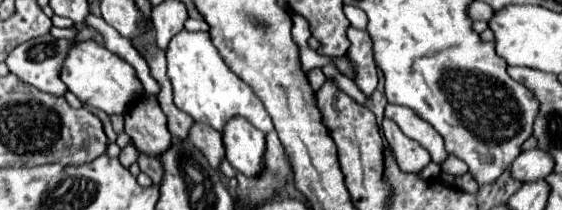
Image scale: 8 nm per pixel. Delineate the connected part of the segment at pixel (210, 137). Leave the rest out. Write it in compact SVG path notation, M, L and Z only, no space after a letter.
M194 123L194 127L190 129L190 141L196 145L196 149L202 151L210 167L214 171L220 171L220 163L226 155L222 133L214 131L212 127L206 127L204 123Z

